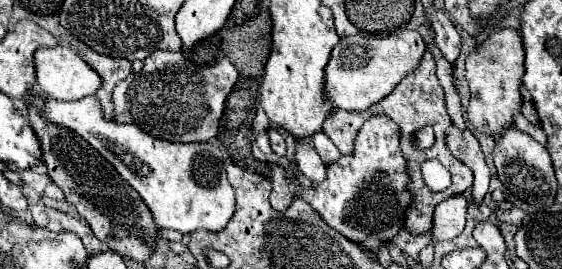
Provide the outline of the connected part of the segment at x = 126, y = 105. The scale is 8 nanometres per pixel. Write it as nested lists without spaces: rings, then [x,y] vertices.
[[[155,51],[143,61],[139,73],[131,73],[113,91],[115,121],[135,123],[145,131],[175,141],[211,141],[219,133],[219,119],[225,99],[237,83],[237,69],[225,57],[215,65],[199,67],[183,57],[181,51]]]

